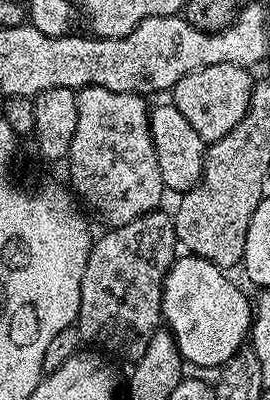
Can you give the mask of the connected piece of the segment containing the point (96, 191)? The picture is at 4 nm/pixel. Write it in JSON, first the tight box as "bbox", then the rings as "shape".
{"bbox":[65,87,165,228],"shape":[[[80,87],[77,91],[77,129],[73,132],[73,141],[69,145],[69,153],[65,160],[67,171],[71,174],[71,183],[75,186],[74,194],[84,199],[101,218],[107,222],[108,228],[120,227],[129,221],[133,221],[137,217],[141,217],[145,213],[156,210],[160,206],[159,203],[165,196],[165,188],[161,181],[161,169],[157,165],[157,153],[153,149],[153,141],[151,140],[151,116],[149,114],[149,103],[142,95],[134,95],[133,93],[117,93],[113,89],[101,89],[100,87]]]}

